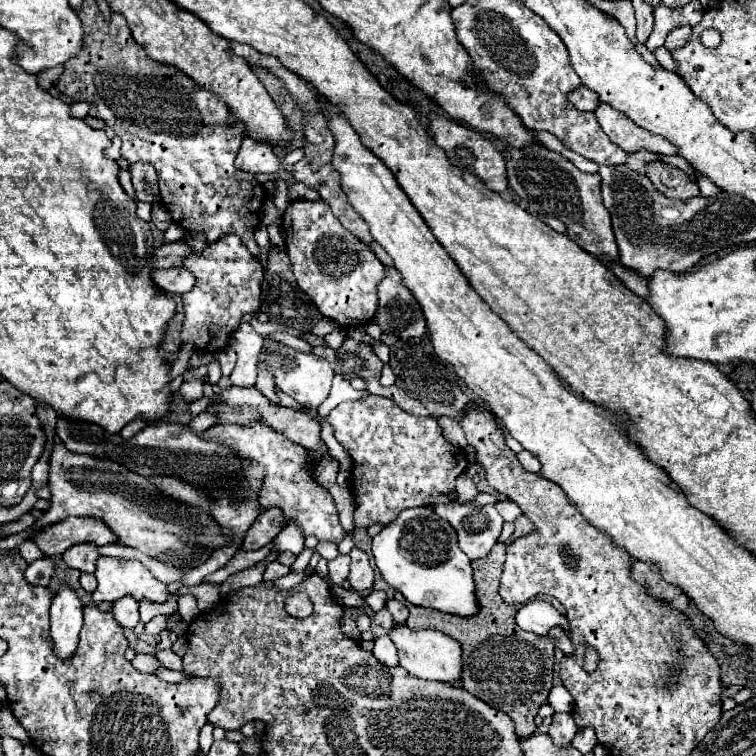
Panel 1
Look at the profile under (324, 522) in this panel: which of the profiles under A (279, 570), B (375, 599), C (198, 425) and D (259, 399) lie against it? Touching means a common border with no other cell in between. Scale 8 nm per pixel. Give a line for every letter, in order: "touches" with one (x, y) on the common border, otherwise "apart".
A: apart
B: apart
C: touches (209, 428)
D: touches (268, 426)

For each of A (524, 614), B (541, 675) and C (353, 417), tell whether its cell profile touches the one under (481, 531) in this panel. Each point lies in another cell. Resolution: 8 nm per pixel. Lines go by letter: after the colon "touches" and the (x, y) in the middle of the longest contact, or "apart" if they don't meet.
A: apart
B: touches (487, 554)
C: touches (443, 502)

